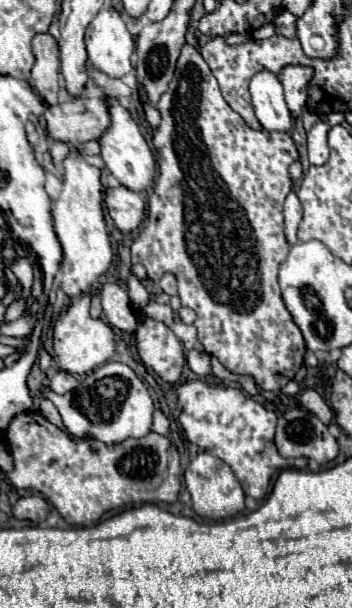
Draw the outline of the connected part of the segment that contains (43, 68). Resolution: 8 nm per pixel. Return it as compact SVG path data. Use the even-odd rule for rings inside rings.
M45 33L33 37L33 53L35 53L35 65L31 69L31 87L35 93L47 103L57 105L59 103L59 55L57 55L57 41Z

